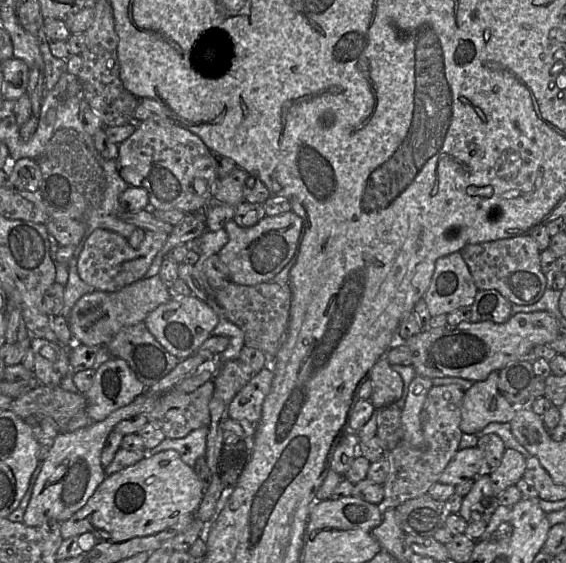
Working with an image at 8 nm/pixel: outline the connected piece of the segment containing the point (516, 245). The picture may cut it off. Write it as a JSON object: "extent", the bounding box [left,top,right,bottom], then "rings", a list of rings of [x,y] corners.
{"extent":[460,235,547,305],"rings":[[[530,235],[466,245],[460,253],[479,290],[495,289],[512,304],[532,305],[547,289],[547,278],[541,270],[541,251]]]}

